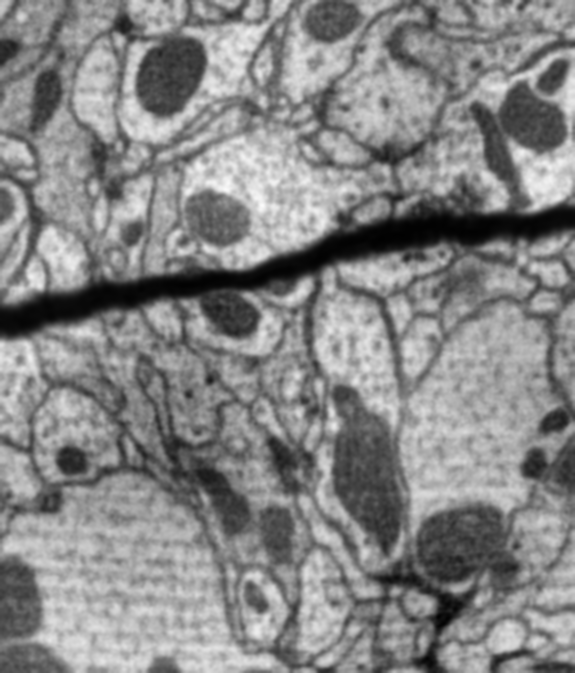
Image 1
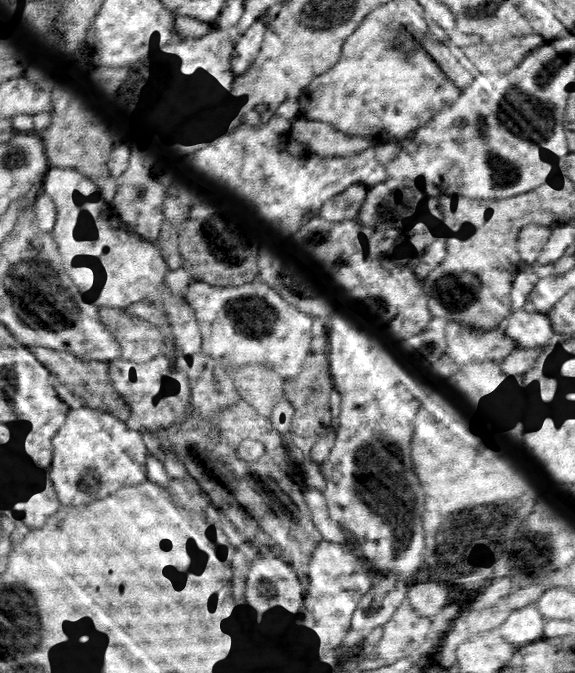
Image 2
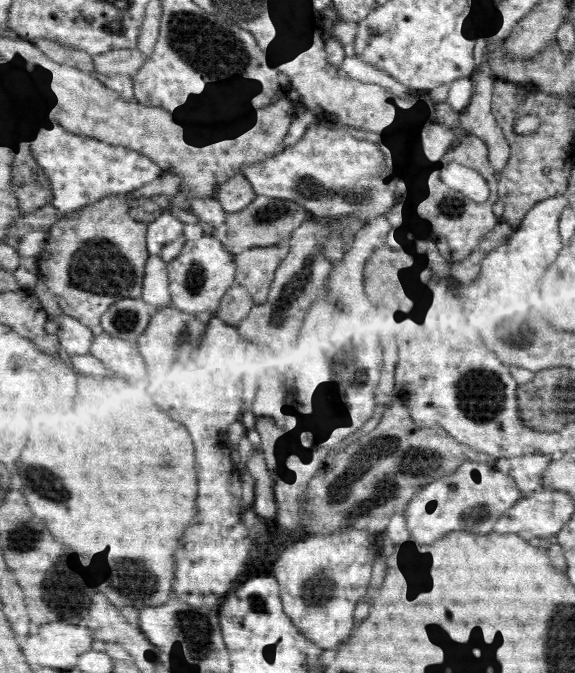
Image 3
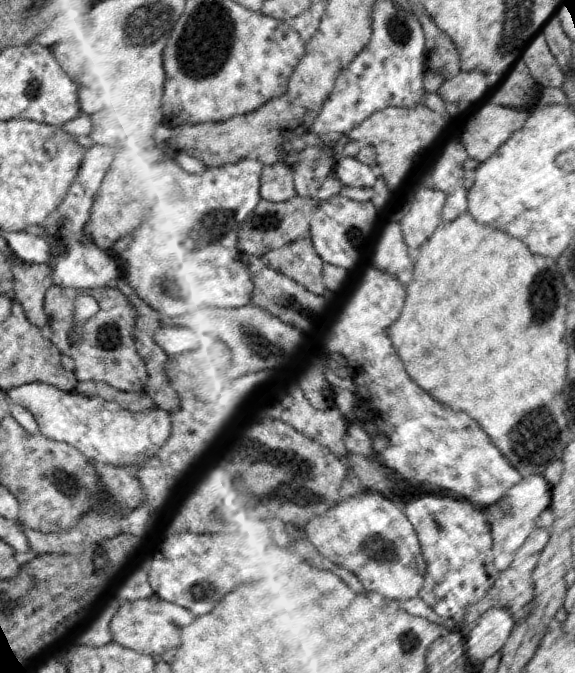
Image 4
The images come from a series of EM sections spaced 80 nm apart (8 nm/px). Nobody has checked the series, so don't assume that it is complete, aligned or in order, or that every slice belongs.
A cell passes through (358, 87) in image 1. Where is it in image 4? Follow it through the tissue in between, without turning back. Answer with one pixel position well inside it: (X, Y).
(227, 58)

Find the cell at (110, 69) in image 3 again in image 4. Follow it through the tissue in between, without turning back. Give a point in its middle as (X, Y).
(287, 6)

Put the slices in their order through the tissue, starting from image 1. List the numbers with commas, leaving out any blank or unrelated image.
1, 2, 4, 3

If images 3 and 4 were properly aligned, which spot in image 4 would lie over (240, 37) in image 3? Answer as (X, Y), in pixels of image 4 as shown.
(171, 53)

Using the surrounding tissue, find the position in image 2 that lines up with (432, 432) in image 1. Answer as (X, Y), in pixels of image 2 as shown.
(455, 429)

